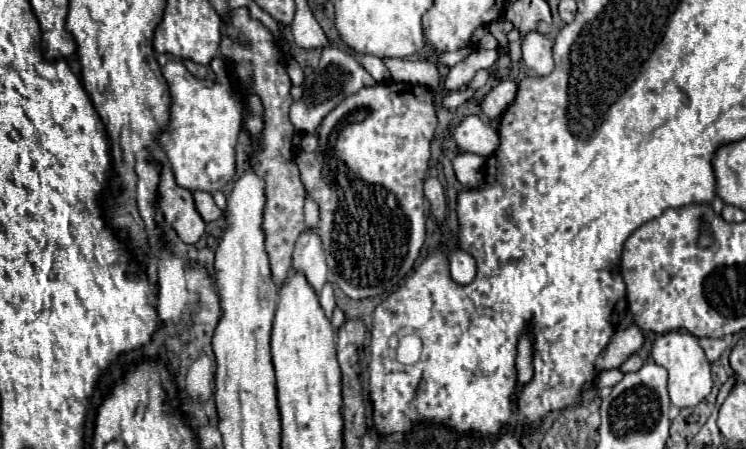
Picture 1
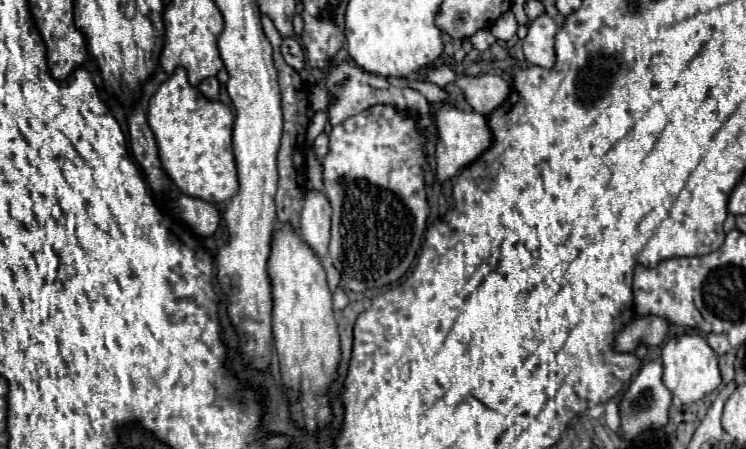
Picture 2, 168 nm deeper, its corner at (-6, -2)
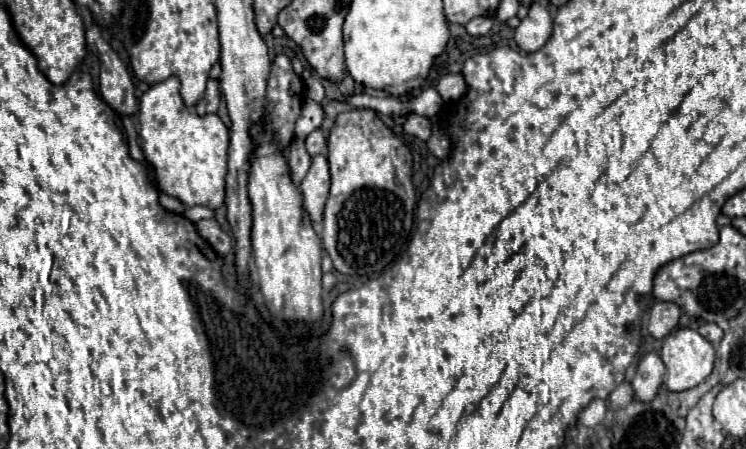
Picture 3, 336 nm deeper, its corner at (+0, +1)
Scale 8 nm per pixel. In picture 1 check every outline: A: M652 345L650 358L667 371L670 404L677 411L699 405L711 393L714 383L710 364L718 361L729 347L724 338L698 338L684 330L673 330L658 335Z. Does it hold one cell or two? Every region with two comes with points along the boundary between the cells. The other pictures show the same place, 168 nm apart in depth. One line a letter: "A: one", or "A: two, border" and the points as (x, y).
A: two, border (699, 338), (698, 344), (704, 352), (705, 358), (710, 363)

